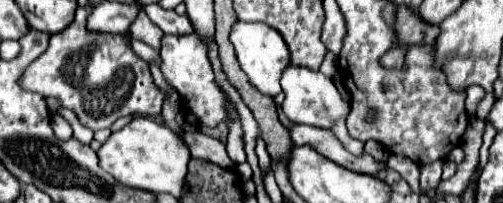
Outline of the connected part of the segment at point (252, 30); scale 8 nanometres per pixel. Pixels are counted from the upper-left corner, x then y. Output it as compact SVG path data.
M237 21L237 27L233 27L233 33L231 33L231 43L235 47L241 69L249 77L249 83L253 87L257 87L263 95L269 95L269 97L275 97L277 93L281 93L279 79L289 65L289 49L287 49L287 43L283 41L283 37L265 23Z

